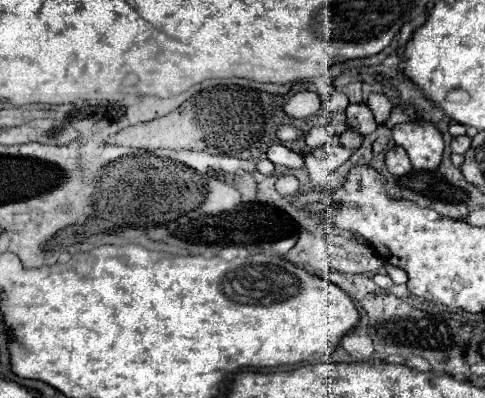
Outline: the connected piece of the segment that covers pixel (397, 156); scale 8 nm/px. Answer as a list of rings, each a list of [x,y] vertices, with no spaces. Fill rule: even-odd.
[[[400,146],[388,150],[384,162],[386,162],[388,172],[394,174],[394,176],[404,176],[404,174],[408,174],[408,172],[412,170],[410,160],[408,160],[408,154],[406,154],[404,148],[400,148]]]

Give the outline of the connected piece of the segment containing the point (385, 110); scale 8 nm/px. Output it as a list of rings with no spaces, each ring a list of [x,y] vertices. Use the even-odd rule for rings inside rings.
[[[372,92],[372,94],[368,96],[368,106],[370,106],[370,110],[374,112],[376,122],[378,122],[380,126],[384,126],[386,120],[388,120],[388,116],[390,116],[392,102],[390,102],[384,94],[376,94],[376,92]]]

